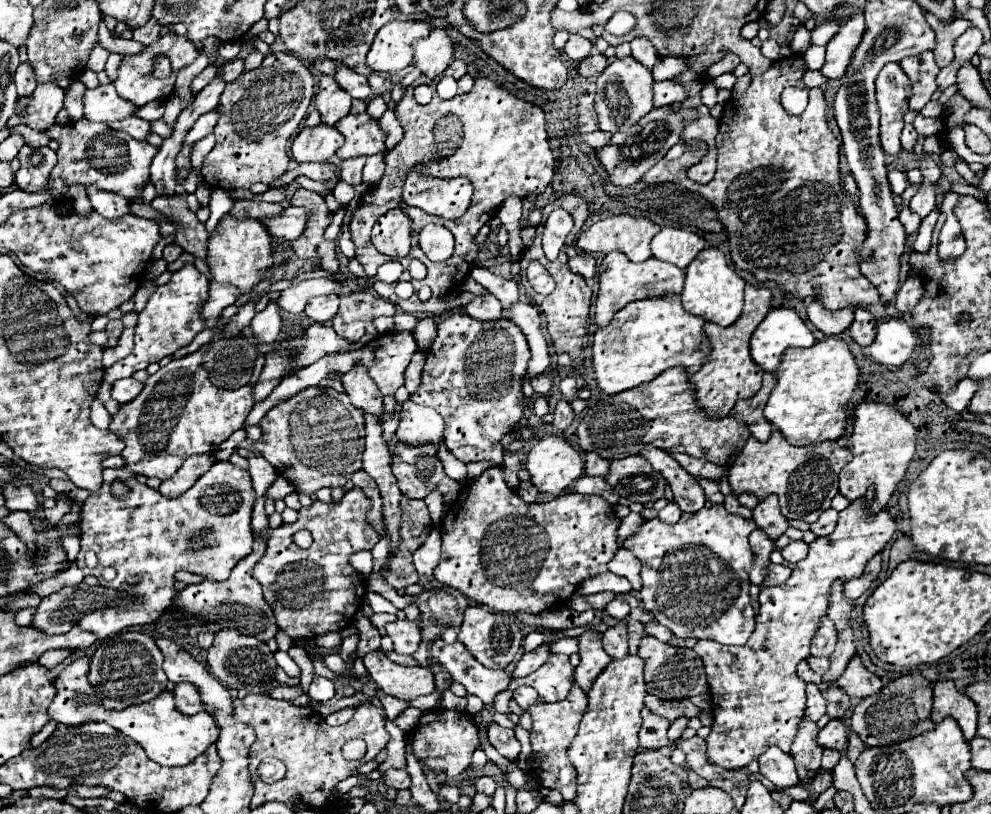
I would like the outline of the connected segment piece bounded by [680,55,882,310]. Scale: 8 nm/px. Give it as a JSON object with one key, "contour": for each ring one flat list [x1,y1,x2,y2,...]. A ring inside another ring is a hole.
{"contour":[[790,55,781,60,780,64,774,62,774,66,764,72,762,76,754,76,748,90,736,98,732,98,726,108,724,108,724,114,720,118,720,132,716,136,716,150,718,150,718,170,716,170,716,176,708,182,708,184,698,184,694,180,690,180,688,176,684,180,680,180,680,184,686,188,686,190,692,190,692,192,700,192,718,212,718,218,724,222,726,230,728,230,728,240,730,240,730,256,734,260,734,264,742,270,748,270,752,272,760,282,766,282,766,280,774,280,782,292,792,298,808,298,808,296,818,296,822,294,822,302,826,308,830,310,838,310,838,308,848,308,848,306,870,306,870,304,878,304,882,302,882,296,878,296,878,290,874,288,874,284,870,284,870,280,866,276,862,276,860,272,860,264,862,264,862,258,858,256,858,246,862,244,862,240,866,240,866,220,864,216,860,216,860,212,856,210,856,204,850,196,844,194,844,188,842,188,842,182,840,182,840,170,838,170,838,156,840,156,840,142,836,140,836,136,832,134,832,130,828,128,828,122,826,122,826,100,824,100,824,92,820,88,812,88,810,90,810,102,806,106,806,110,800,114,800,116,790,116,780,102,780,95,786,87,799,87,805,88,802,80,803,74,808,70,808,66,802,56,796,56,795,60]]}

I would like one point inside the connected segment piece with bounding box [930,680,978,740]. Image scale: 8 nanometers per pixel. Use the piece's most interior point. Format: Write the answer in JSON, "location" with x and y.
{"location":[948,701]}

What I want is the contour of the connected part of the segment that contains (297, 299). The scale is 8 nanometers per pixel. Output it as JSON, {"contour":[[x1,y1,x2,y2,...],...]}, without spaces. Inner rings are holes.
{"contour":[[316,278,316,280,302,280,288,290,284,290,278,298,278,304,288,310,290,314,300,314,304,312,304,306,310,298,314,296,324,296,324,294,338,294,342,290,342,282,334,278]]}

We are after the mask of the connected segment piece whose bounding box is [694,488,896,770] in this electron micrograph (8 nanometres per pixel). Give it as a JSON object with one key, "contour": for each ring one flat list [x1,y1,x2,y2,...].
{"contour":[[868,488,866,496,862,500,854,500,846,510,840,512,838,524,830,536,820,536,810,544,808,556,796,564,792,570,792,576,786,580,784,586,770,586,762,588,758,602,760,602,760,616,756,618,756,628,750,636,750,640,744,646,722,646,714,640,698,640,694,650,700,654,708,684,710,684,710,708,712,708,712,732,706,738,708,744,708,760,714,762,720,768,744,768,752,760,756,760,766,748,778,746,782,752,790,752,798,720,804,714,806,706,806,682,798,680,796,664,810,656,810,640,814,638,814,632,822,618,826,616,828,600,830,600,830,586,836,578,850,580,864,572,866,562,880,552,888,540,892,538,896,530,896,520,890,516,890,512,884,508,878,514,870,514,870,500,874,498,874,488]]}

